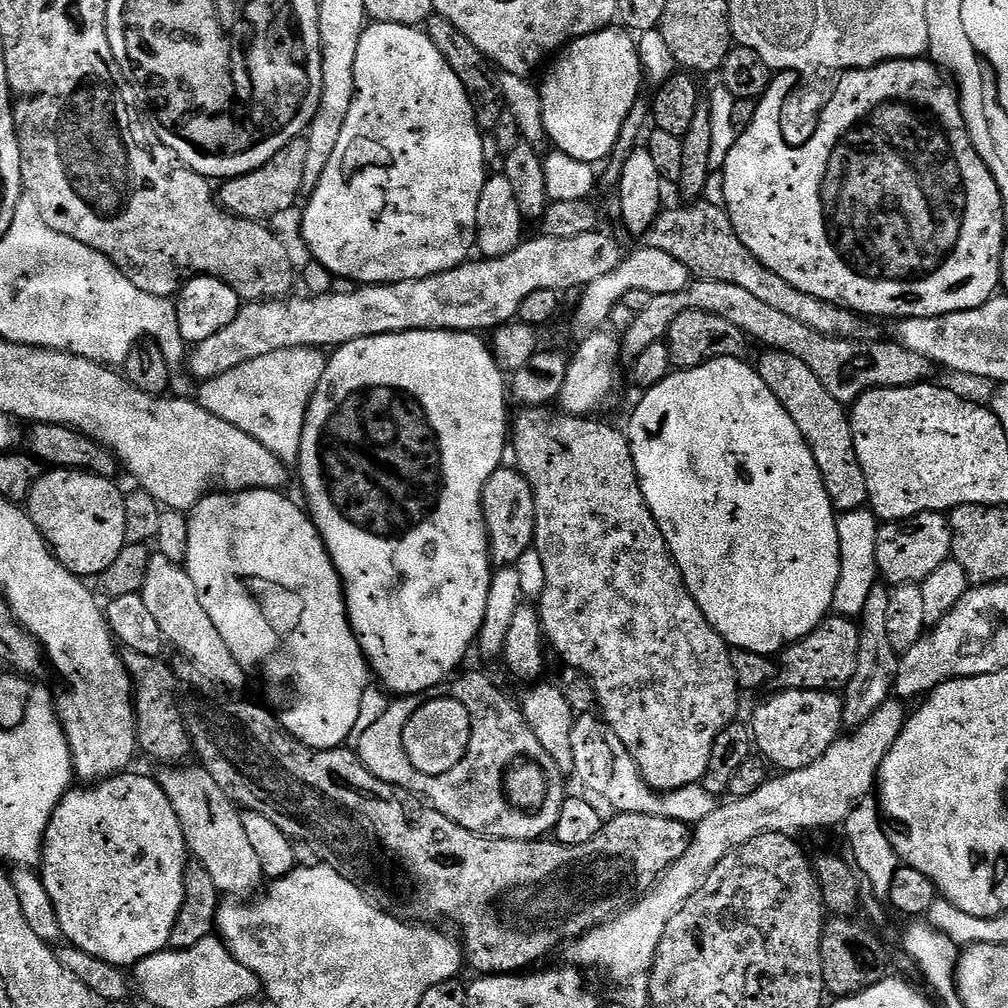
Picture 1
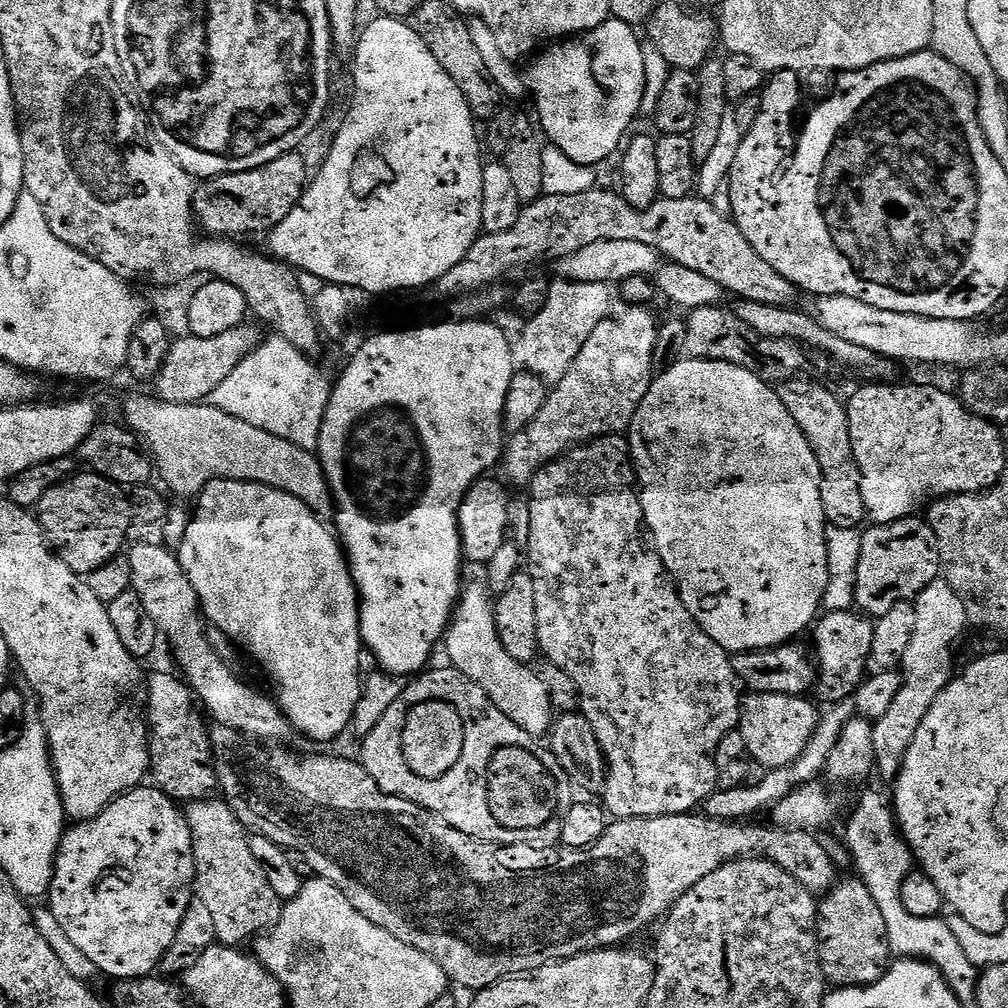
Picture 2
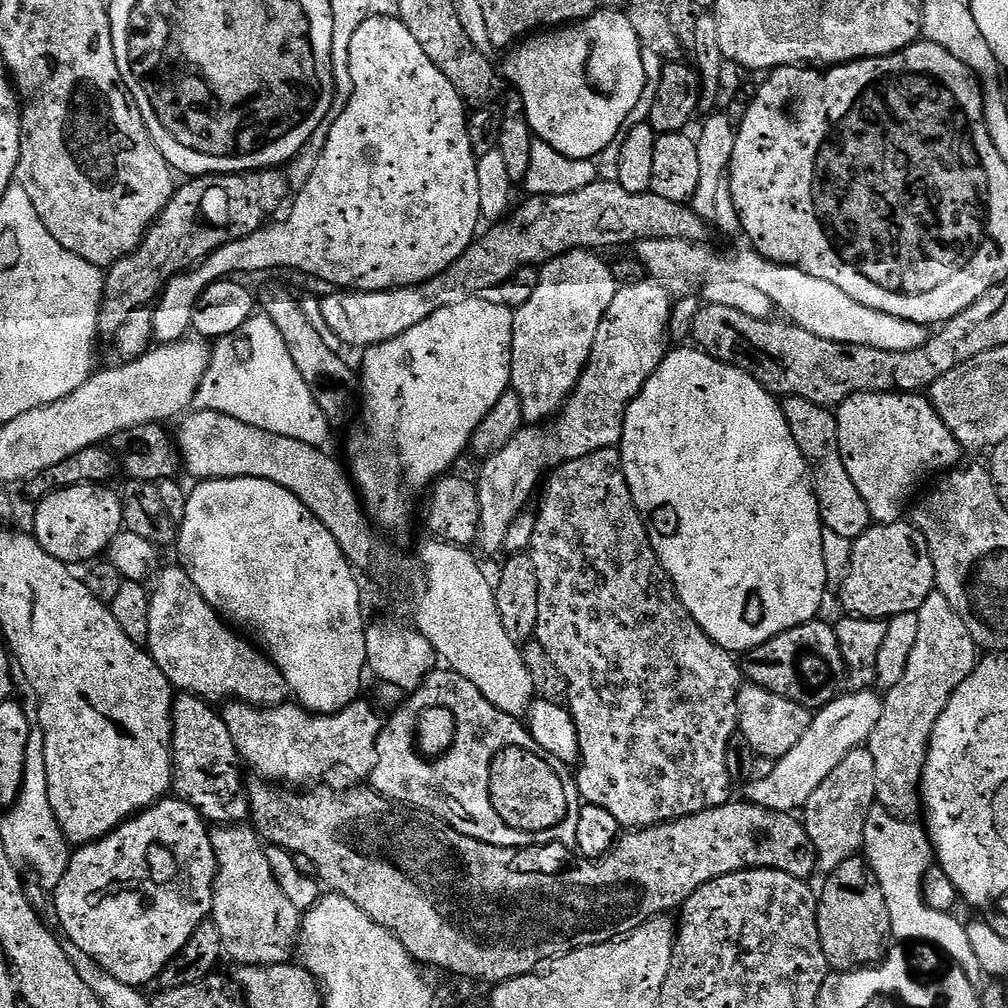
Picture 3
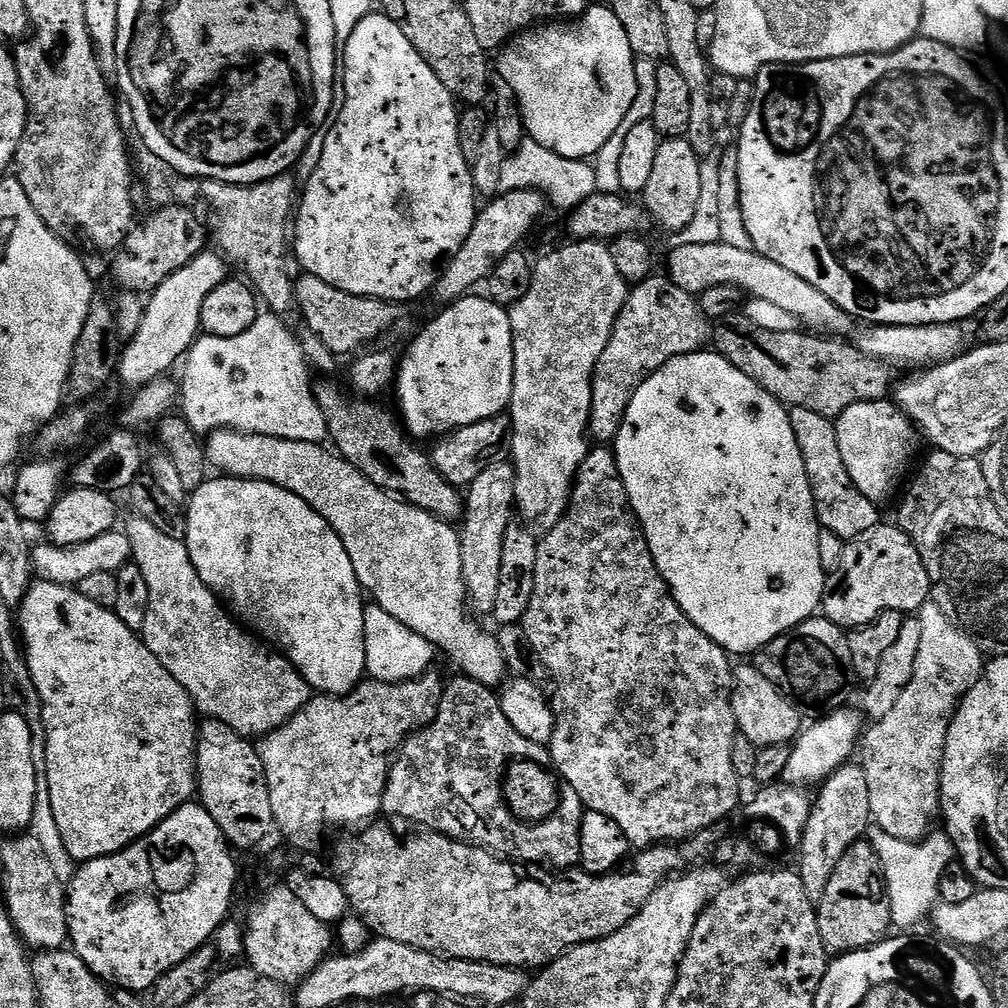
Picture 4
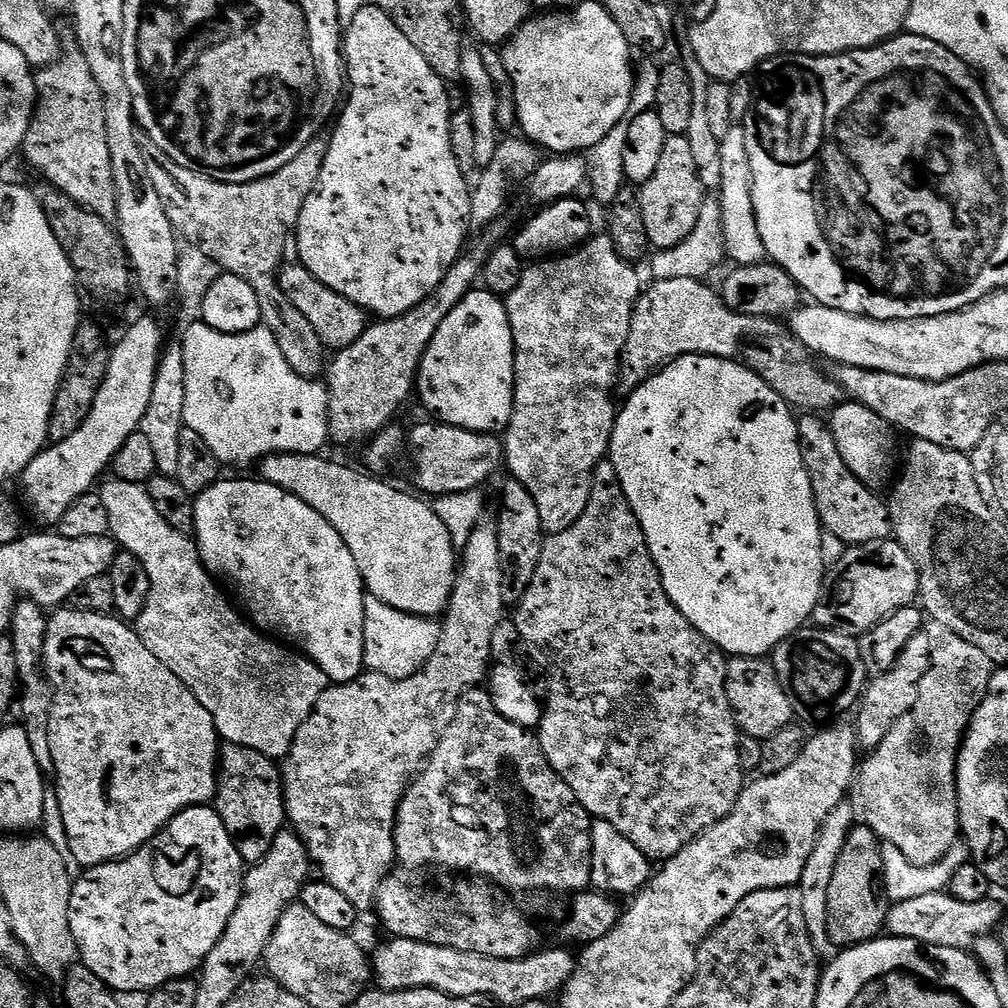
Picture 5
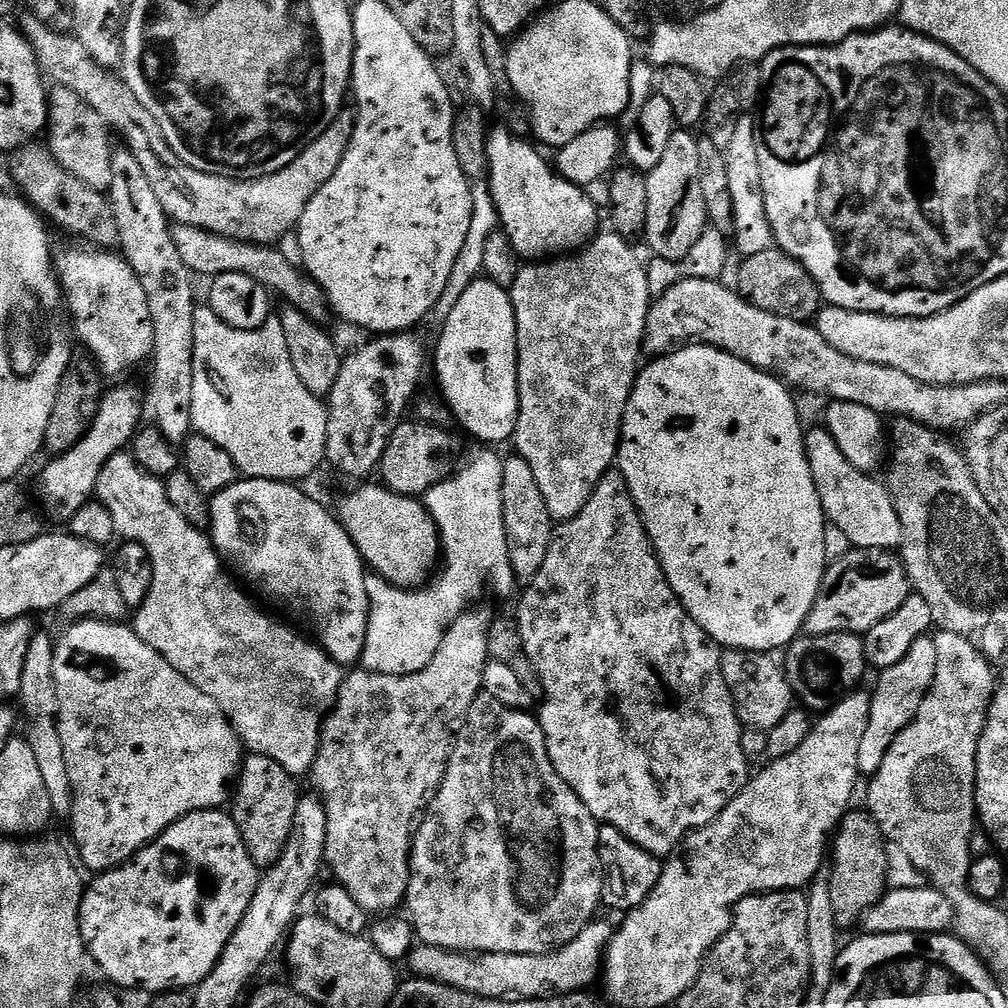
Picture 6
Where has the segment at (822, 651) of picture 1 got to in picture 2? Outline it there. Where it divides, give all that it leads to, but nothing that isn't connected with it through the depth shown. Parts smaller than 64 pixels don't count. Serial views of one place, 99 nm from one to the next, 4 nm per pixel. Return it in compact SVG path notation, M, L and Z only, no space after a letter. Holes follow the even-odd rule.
M852 608L824 612L815 621L810 637L816 643L814 659L818 671L814 696L817 701L825 700L825 705L831 706L852 699L870 672L875 629L873 617Z

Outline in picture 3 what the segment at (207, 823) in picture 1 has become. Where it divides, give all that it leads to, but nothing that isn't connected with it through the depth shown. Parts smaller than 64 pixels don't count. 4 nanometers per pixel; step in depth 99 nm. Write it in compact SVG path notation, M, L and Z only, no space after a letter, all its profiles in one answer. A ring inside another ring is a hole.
M216 826L211 829L212 845L214 846L214 854L216 855L216 881L214 882L214 898L212 899L212 915L211 919L218 926L218 934L222 934L222 946L224 947L227 959L236 960L237 965L241 964L287 964L293 959L294 949L297 947L300 938L300 922L302 919L301 909L294 906L294 902L290 902L290 898L286 898L286 894L282 894L282 886L278 886L278 882L274 882L274 874L270 870L270 862L268 861L268 853L262 847L261 837L258 835L255 827L252 826Z

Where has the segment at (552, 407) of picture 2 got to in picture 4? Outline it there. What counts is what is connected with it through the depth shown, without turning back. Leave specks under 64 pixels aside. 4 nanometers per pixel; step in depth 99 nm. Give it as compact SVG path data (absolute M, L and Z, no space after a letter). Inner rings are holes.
M653 274L629 291L628 300L612 331L610 342L606 342L606 350L602 350L602 358L598 358L598 366L592 383L592 421L588 424L588 431L593 441L615 441L626 410L630 406L630 398L635 394L636 387L647 376L651 376L676 356L701 351L707 345L704 344L707 340L709 343L710 321L701 311L699 299L693 293L682 290L674 281L663 275L660 276ZM505 462L503 464L495 464L490 466L490 470L482 470L482 474L478 474L478 478L474 478L474 482L469 484L466 489L466 507L462 517L462 525L459 529L460 545L462 546L462 574L466 582L466 590L468 591L468 602L473 613L484 612L484 614L491 614L494 610L494 601L498 595L498 573L502 571L502 538L506 538L506 530L514 522L514 509L516 507L516 470L511 463Z

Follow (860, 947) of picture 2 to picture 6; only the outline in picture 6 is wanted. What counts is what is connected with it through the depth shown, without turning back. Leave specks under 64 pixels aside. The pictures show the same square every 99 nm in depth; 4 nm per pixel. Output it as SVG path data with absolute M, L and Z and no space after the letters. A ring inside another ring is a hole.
M867 811L845 813L832 844L834 866L830 868L830 900L837 929L856 927L865 913L876 905L888 890L888 844L877 822Z

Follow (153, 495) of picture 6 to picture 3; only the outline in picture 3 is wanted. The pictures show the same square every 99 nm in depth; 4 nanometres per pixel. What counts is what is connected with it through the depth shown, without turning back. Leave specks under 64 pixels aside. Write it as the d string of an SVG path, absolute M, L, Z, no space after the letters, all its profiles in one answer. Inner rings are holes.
M163 568L159 569L155 577L156 592L154 588L151 593L150 634L146 641L146 651L154 658L158 670L166 674L173 689L184 694L201 696L209 702L243 702L266 708L275 708L276 705L285 703L290 696L288 682L272 657L261 651L255 643L245 639L239 631L229 627L220 613L210 607L206 598L202 598L198 586L194 586L183 568Z

